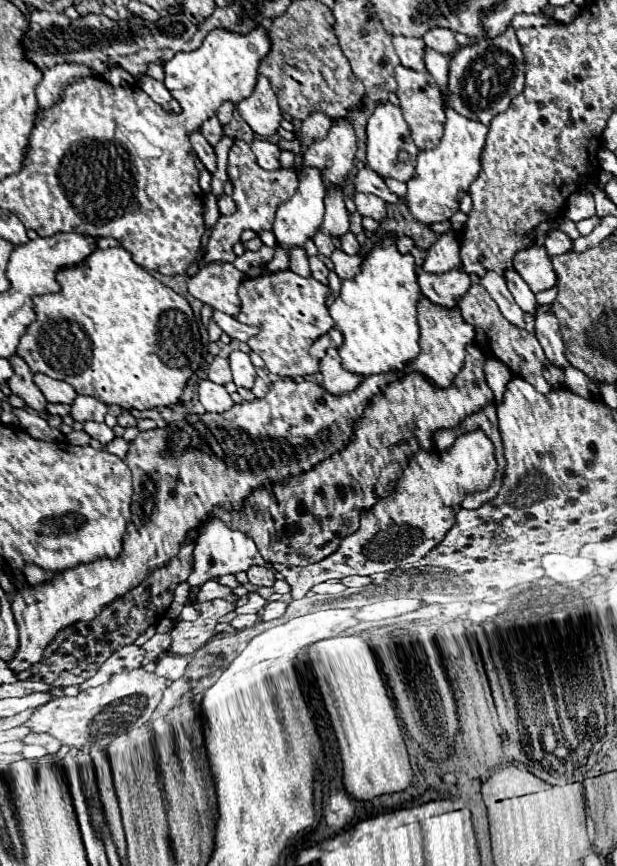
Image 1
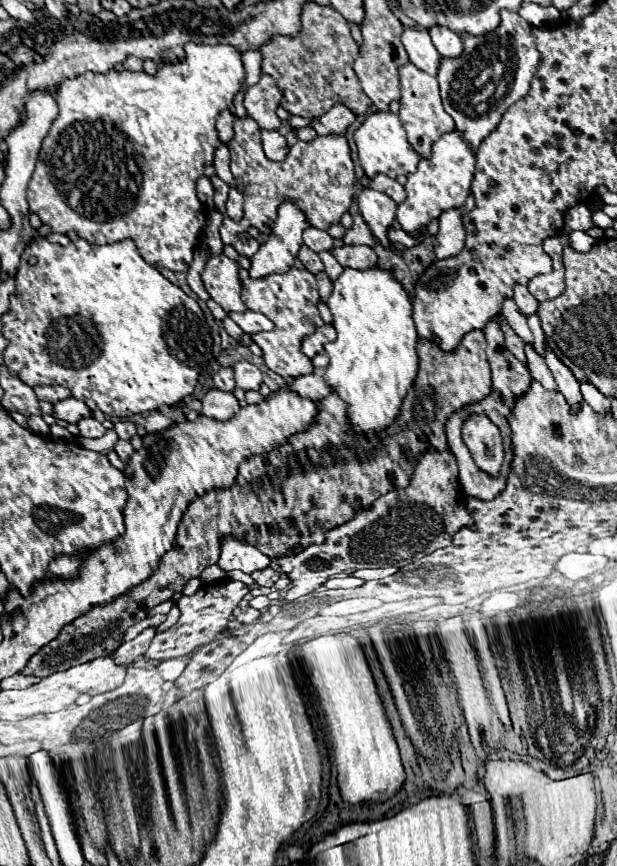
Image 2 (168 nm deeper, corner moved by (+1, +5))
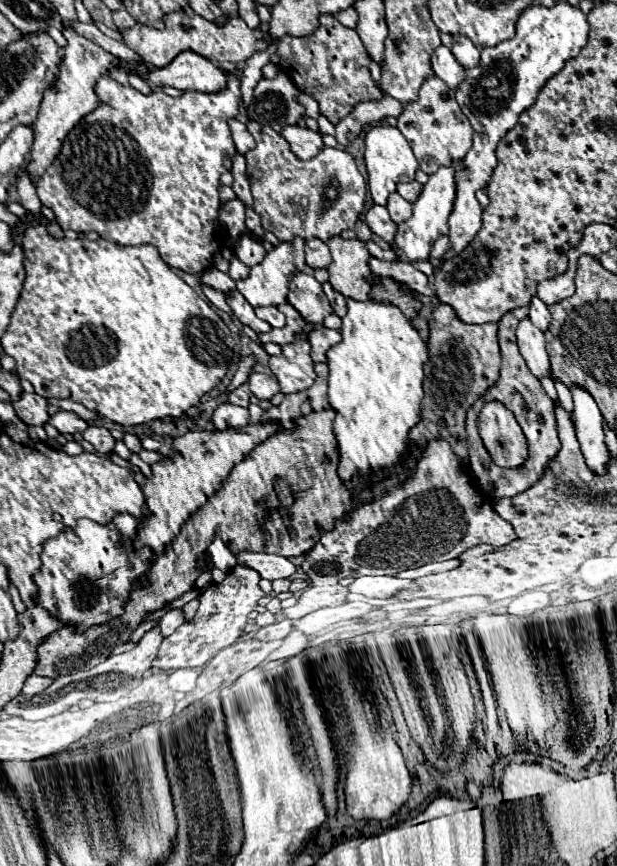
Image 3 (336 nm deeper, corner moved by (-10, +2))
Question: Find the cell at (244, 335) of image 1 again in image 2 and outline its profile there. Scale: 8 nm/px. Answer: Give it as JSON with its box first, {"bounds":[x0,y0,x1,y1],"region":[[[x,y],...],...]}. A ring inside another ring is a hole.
{"bounds":[230,310,274,334],"region":[[[246,310],[242,314],[230,314],[230,318],[248,334],[254,334],[254,332],[264,332],[264,330],[274,330],[274,324],[260,312],[252,312],[252,310]]]}

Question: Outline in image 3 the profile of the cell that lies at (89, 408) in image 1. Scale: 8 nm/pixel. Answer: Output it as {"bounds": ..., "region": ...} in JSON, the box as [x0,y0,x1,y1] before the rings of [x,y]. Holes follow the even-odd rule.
{"bounds":[49,411,89,435],"region":[[[59,411],[59,413],[55,413],[55,415],[49,419],[49,423],[55,425],[61,435],[65,435],[65,433],[69,433],[69,435],[73,435],[73,433],[83,433],[83,431],[89,427],[87,421],[83,421],[79,415],[75,415],[75,413],[71,413],[71,411]]]}

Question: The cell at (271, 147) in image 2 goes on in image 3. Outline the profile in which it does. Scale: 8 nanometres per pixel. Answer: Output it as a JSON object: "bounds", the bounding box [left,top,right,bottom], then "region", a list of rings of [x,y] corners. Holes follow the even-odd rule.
{"bounds":[281,125,323,159],"region":[[[299,125],[285,127],[281,135],[287,139],[291,151],[293,151],[299,159],[311,159],[311,157],[315,157],[315,155],[323,149],[321,133],[309,131],[307,127],[299,127]]]}

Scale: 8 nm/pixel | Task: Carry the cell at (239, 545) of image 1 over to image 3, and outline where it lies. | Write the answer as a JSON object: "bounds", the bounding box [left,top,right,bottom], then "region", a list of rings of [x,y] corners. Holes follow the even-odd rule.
{"bounds":[237,551,297,581],"region":[[[241,551],[237,553],[237,563],[243,567],[255,569],[263,579],[275,581],[275,579],[287,579],[297,569],[295,565],[281,555],[269,555],[269,553],[253,553],[253,551]]]}

